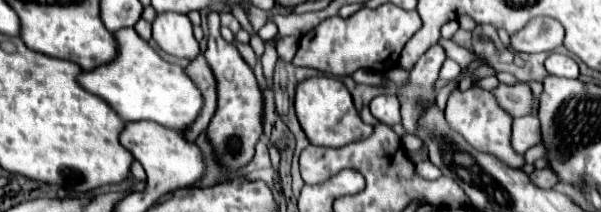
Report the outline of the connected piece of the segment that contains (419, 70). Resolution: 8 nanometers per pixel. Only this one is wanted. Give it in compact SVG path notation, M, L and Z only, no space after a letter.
M432 45L414 65L410 71L410 81L404 89L398 91L402 103L402 125L408 133L414 133L420 107L416 105L418 99L434 99L434 81L438 79L438 71L446 59L442 45Z

